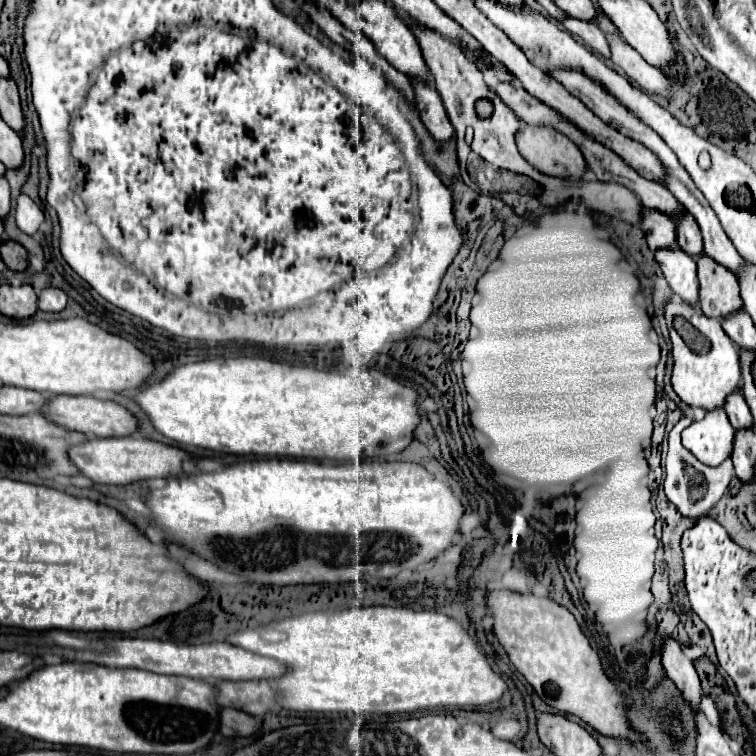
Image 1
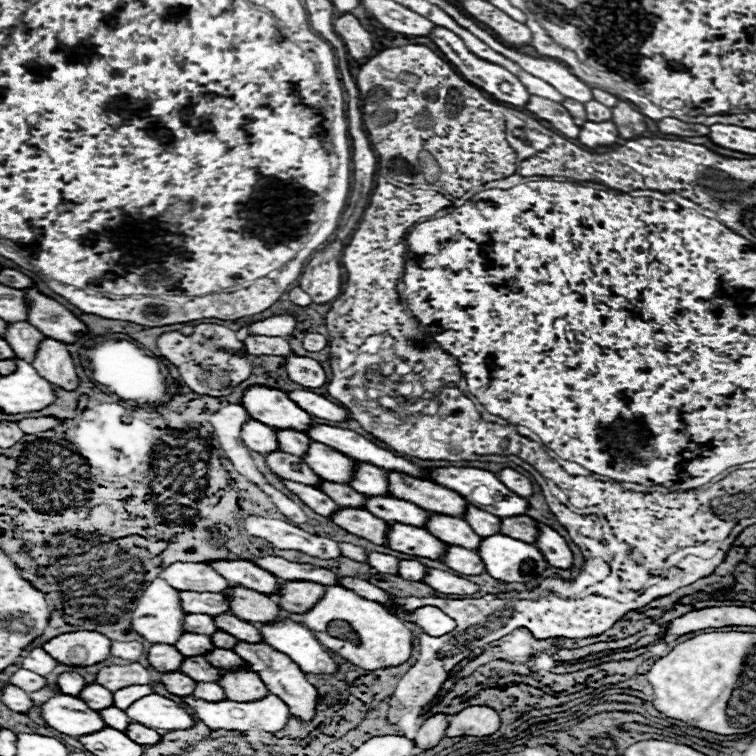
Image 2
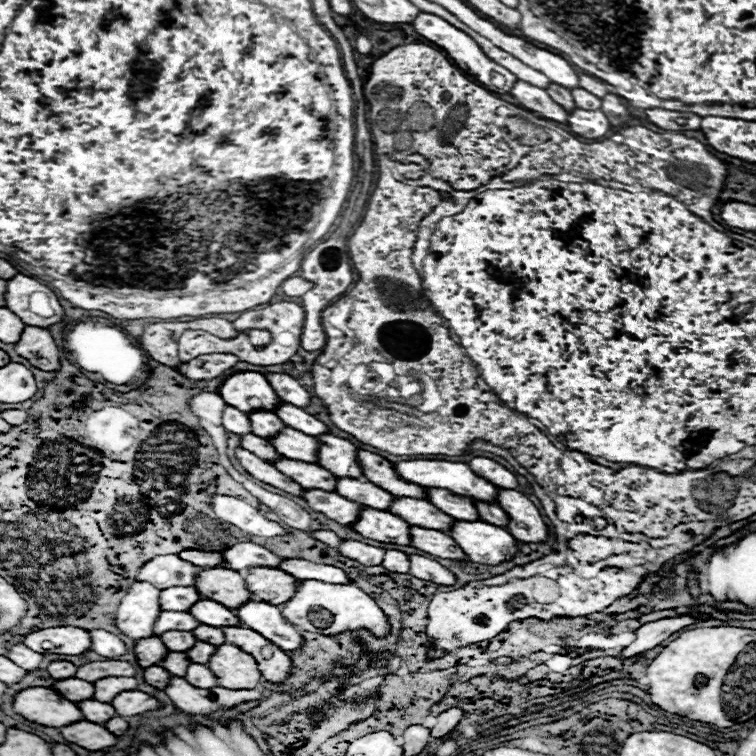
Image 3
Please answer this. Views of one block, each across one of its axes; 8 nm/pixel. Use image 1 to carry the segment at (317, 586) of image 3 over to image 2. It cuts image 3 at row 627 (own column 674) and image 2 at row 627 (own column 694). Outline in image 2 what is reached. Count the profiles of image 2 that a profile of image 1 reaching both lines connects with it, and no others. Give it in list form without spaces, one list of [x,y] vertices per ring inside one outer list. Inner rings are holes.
[[[326,586],[326,594],[324,598],[306,614],[292,614],[292,618],[296,618],[296,622],[308,626],[312,630],[312,634],[316,634],[316,638],[320,640],[322,646],[326,646],[328,650],[336,652],[338,656],[346,658],[348,662],[364,668],[364,670],[378,670],[378,668],[388,668],[388,666],[400,666],[406,660],[410,660],[412,650],[414,650],[414,636],[412,632],[406,628],[406,624],[396,618],[394,614],[390,614],[384,606],[380,606],[378,602],[366,600],[358,594],[354,594],[352,590],[340,588],[340,586]],[[332,620],[346,620],[360,636],[360,644],[354,646],[348,640],[338,640],[332,638],[328,634],[328,624]]]

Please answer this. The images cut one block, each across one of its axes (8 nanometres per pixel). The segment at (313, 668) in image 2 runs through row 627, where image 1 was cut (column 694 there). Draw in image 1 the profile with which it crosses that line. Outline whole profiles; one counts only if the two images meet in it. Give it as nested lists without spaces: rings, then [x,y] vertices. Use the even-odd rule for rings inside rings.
[[[658,248],[654,252],[656,262],[660,264],[674,296],[688,304],[698,302],[698,276],[696,276],[696,260],[680,248]]]

